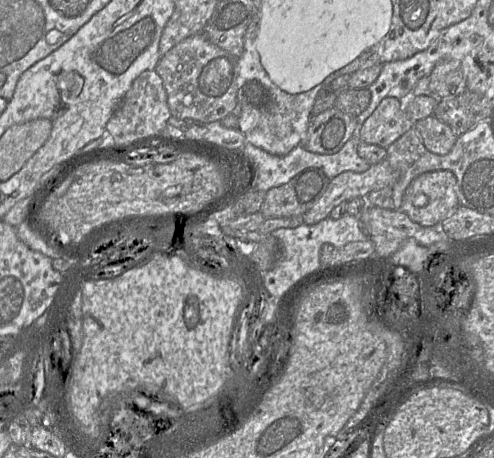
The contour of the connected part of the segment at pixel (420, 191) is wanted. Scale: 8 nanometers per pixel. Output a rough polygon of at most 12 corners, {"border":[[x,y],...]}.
{"border":[[449,170],[417,176],[401,210],[440,225],[459,206]]}

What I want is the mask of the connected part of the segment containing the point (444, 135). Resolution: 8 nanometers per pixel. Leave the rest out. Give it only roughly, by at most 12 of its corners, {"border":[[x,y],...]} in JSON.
{"border":[[434,114],[415,122],[424,146],[447,154],[458,138]]}

